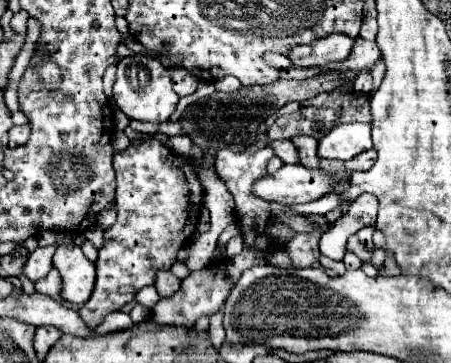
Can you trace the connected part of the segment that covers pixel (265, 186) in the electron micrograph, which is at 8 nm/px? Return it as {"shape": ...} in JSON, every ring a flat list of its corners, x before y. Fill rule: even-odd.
{"shape":[[282,165,276,173,264,175,252,185,252,193,264,201,296,205,320,199,330,193,338,175,328,175,322,169,306,169,302,165]]}

